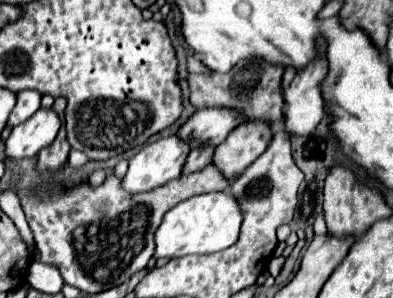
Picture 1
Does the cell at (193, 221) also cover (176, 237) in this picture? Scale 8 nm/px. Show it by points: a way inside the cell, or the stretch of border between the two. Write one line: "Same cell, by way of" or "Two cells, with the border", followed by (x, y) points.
Same cell, by way of (190, 236)

